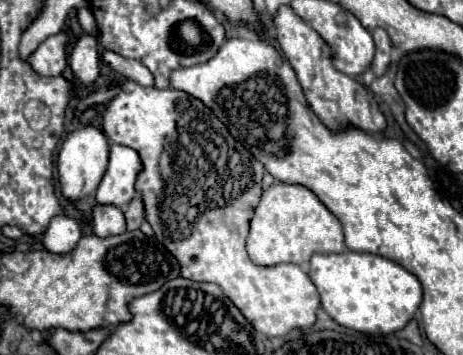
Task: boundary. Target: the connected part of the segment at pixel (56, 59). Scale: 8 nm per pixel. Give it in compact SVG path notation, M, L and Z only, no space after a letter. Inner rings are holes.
M59 32L49 36L29 58L29 64L41 76L61 76L67 68L67 44L69 34Z

